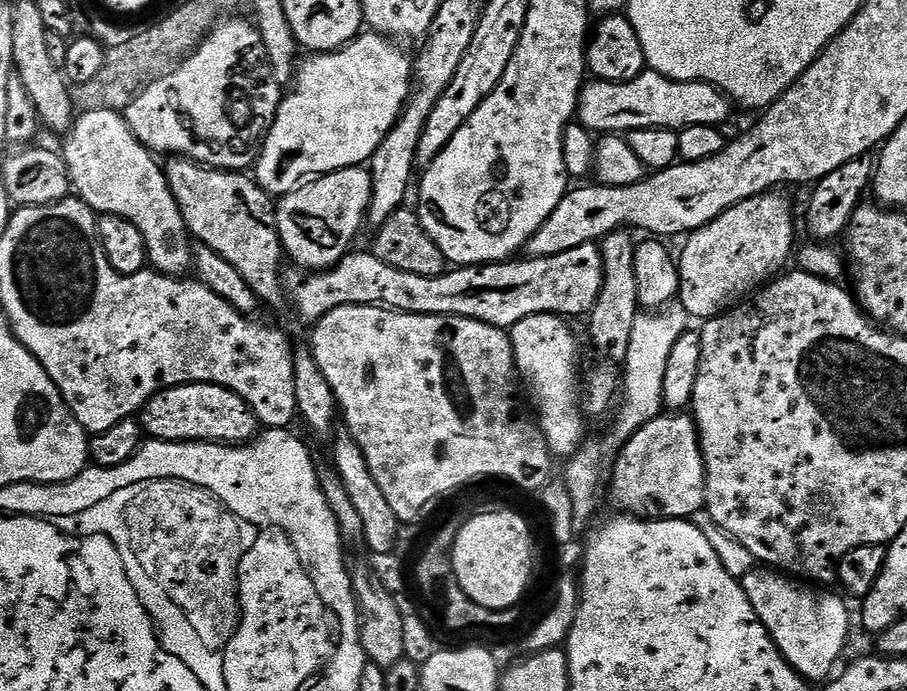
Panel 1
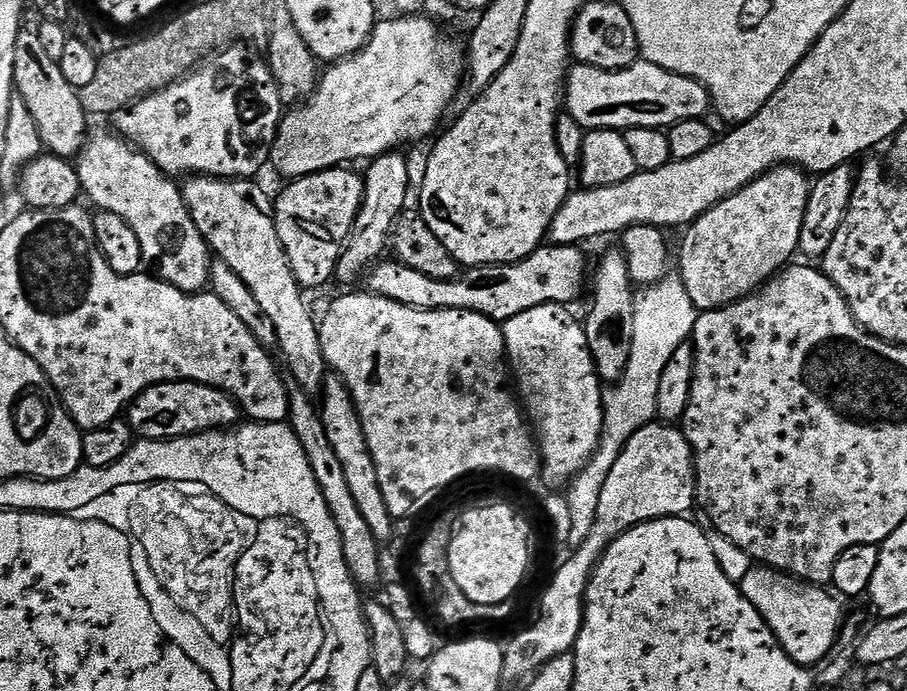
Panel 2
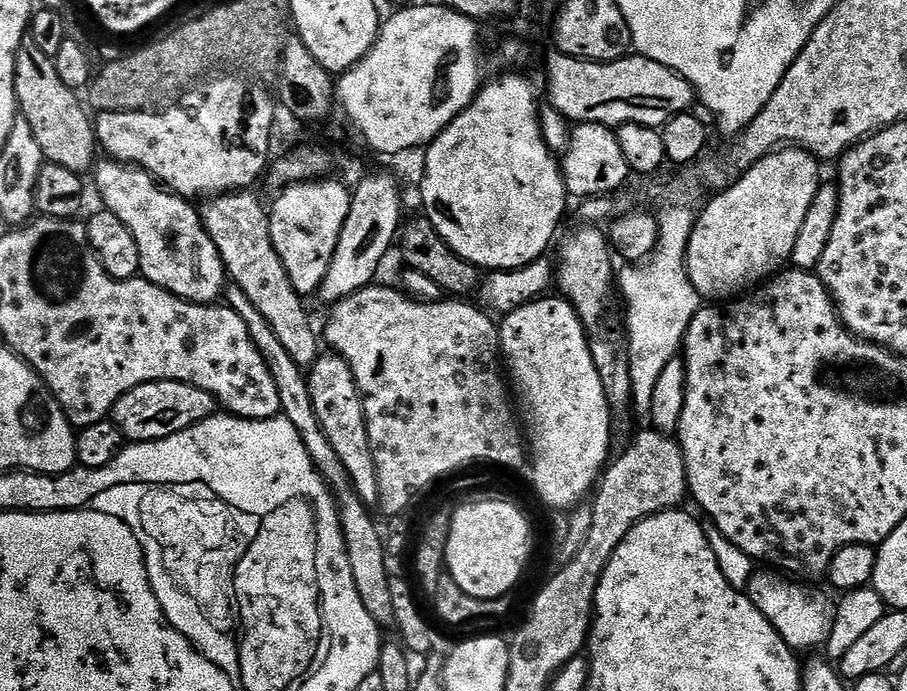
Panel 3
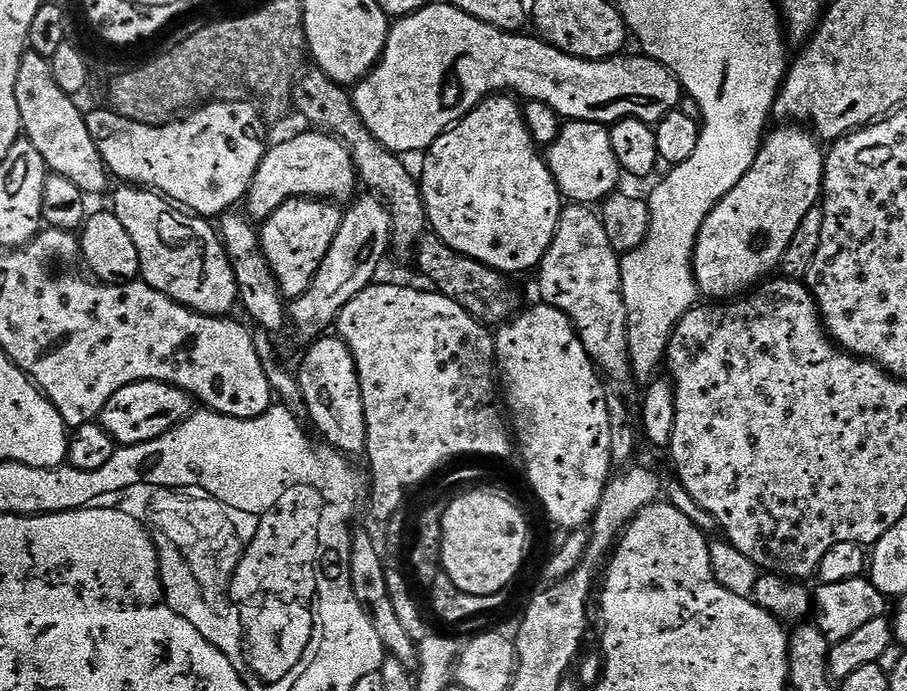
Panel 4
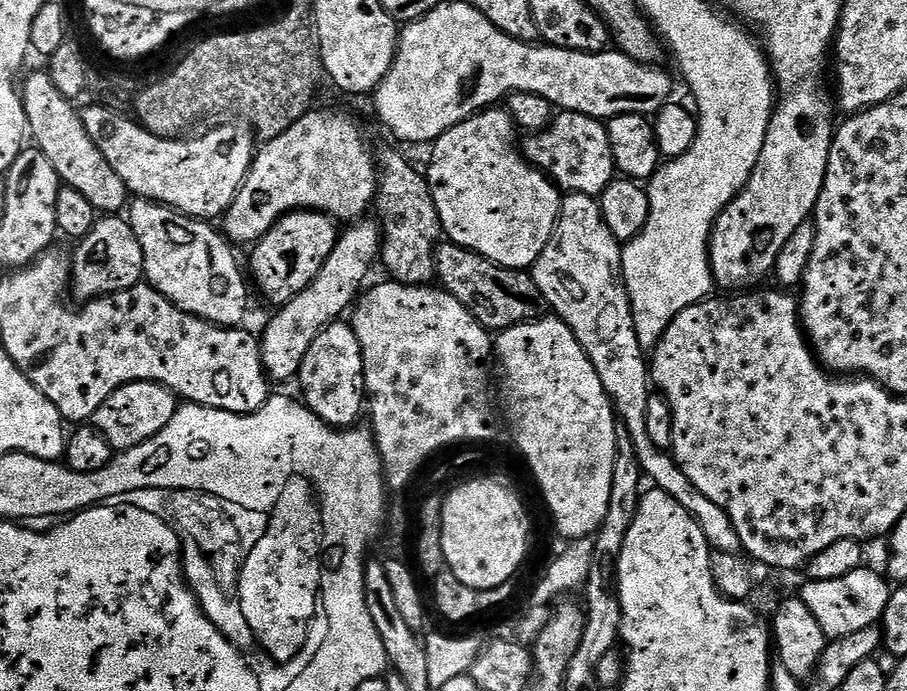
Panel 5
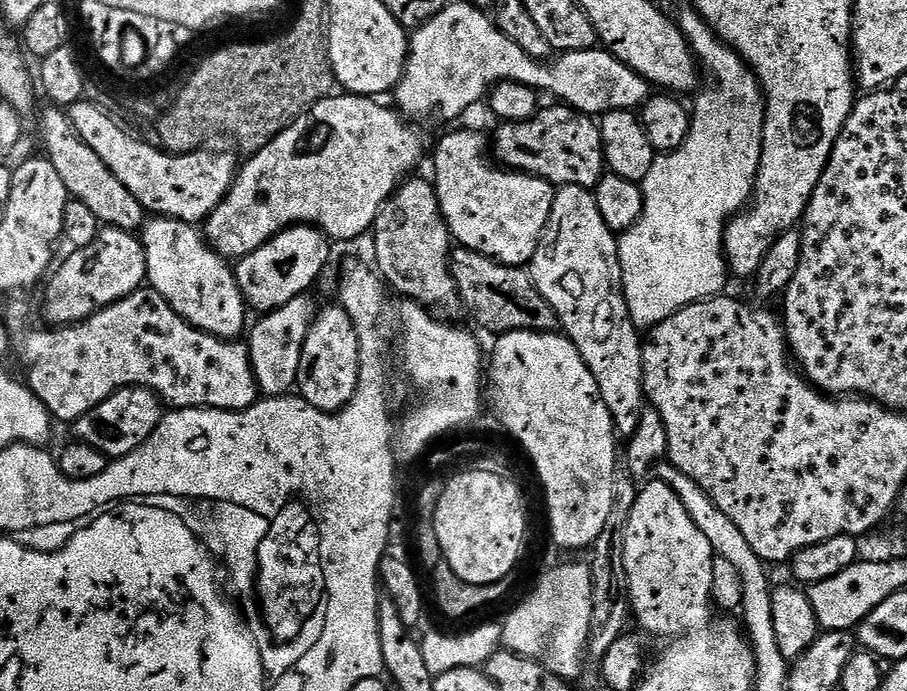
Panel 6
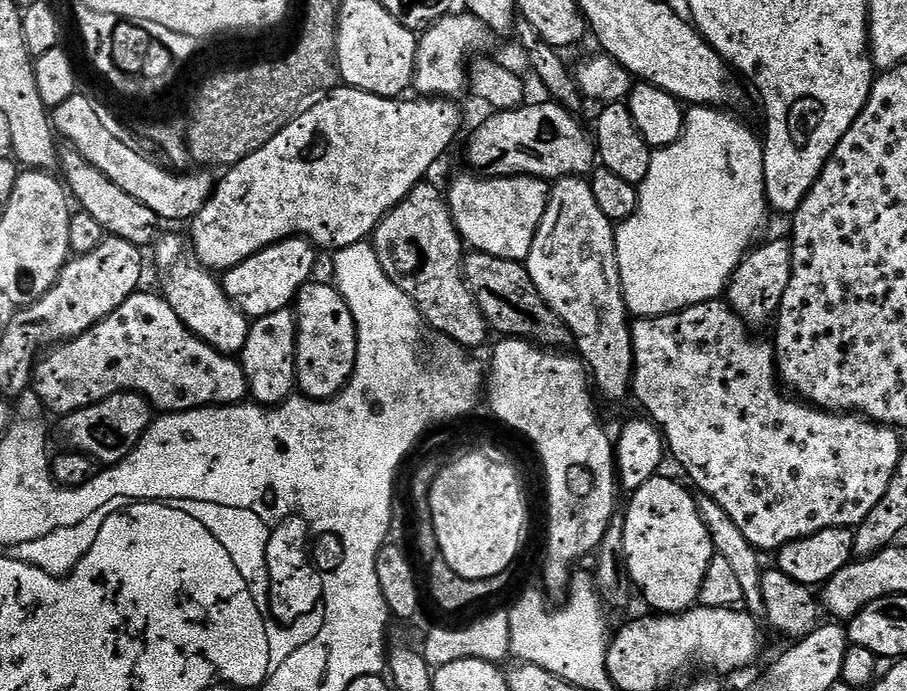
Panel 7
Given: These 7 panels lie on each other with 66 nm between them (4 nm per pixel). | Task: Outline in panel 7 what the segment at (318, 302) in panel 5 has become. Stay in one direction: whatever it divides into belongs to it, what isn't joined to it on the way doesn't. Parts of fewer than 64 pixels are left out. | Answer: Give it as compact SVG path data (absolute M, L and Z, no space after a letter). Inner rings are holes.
M291 307L252 320L246 346L238 354L246 374L248 396L257 404L283 404L297 391L296 386L296 313Z

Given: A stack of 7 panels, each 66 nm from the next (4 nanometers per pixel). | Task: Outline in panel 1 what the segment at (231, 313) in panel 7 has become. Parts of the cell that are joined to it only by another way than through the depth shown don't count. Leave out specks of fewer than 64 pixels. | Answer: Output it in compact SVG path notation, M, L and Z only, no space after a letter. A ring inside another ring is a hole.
M90 110L80 112L75 117L67 137L62 155L68 173L72 179L72 187L75 195L86 201L92 211L105 216L120 216L124 220L134 222L138 230L142 230L142 238L146 238L146 250L148 251L148 264L157 272L165 276L183 277L184 272L194 264L194 240L190 235L182 210L174 198L174 194L168 185L168 179L164 176L164 169L158 163L145 144L130 130L130 126L124 120L120 112L114 110Z

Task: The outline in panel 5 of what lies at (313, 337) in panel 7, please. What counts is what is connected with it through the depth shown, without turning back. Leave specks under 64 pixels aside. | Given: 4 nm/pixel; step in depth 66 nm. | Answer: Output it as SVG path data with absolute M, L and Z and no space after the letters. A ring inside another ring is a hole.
M337 322L324 328L318 338L306 350L306 358L302 358L302 366L298 377L298 385L304 391L303 403L322 422L331 428L351 428L366 408L364 391L364 359L362 346L354 334L351 323Z

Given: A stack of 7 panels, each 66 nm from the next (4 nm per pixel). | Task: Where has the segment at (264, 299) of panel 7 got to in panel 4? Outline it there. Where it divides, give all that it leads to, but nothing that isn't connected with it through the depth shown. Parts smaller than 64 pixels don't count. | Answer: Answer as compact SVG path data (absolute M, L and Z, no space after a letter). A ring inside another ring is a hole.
M297 198L278 206L278 210L263 221L259 229L260 246L274 270L280 292L289 301L306 294L310 282L314 282L314 274L318 274L326 250L330 250L330 242L334 242L334 234L338 234L342 212L336 208L339 207L335 203L323 198Z

